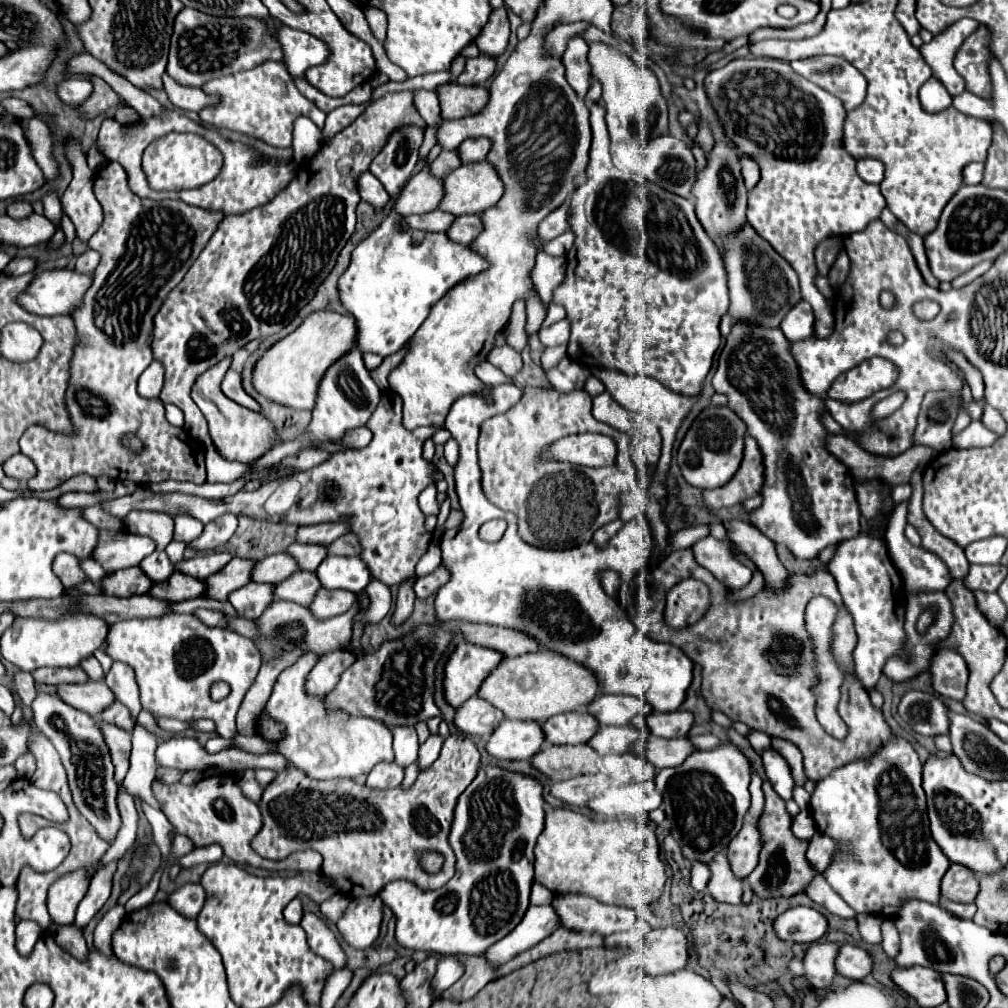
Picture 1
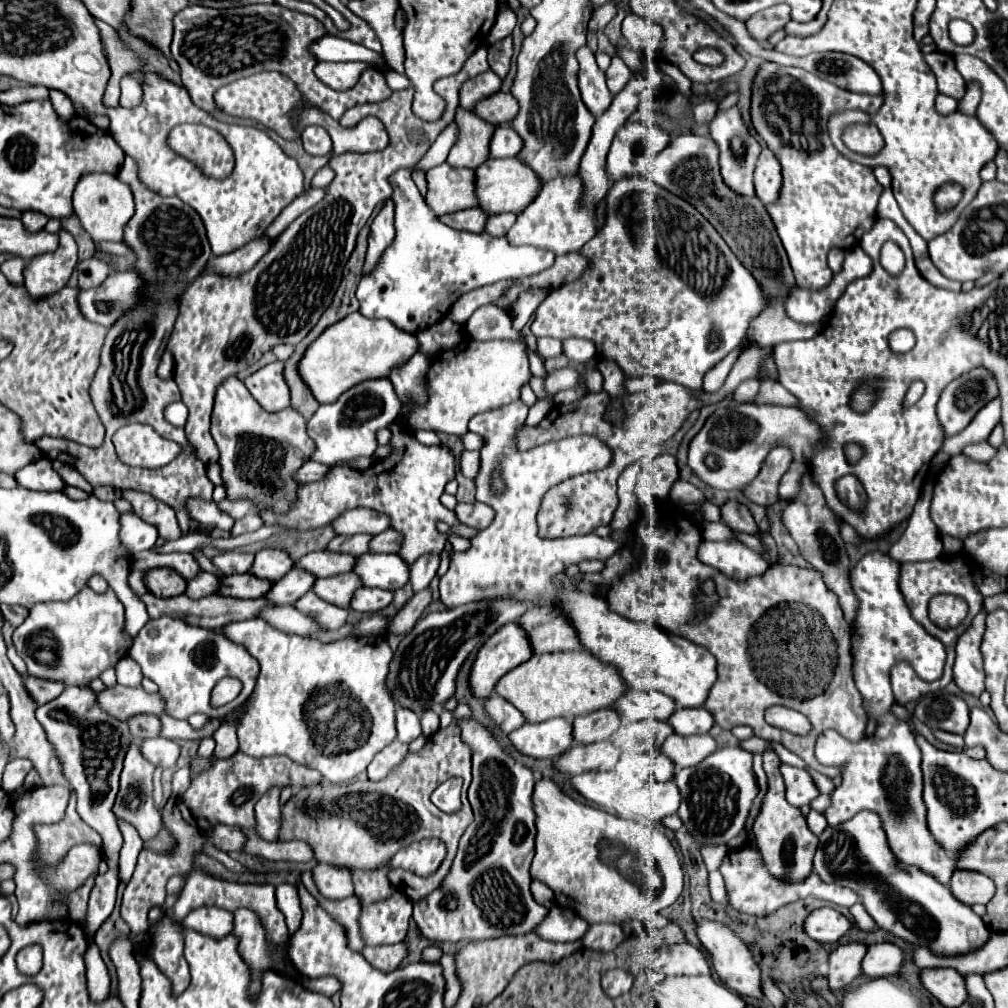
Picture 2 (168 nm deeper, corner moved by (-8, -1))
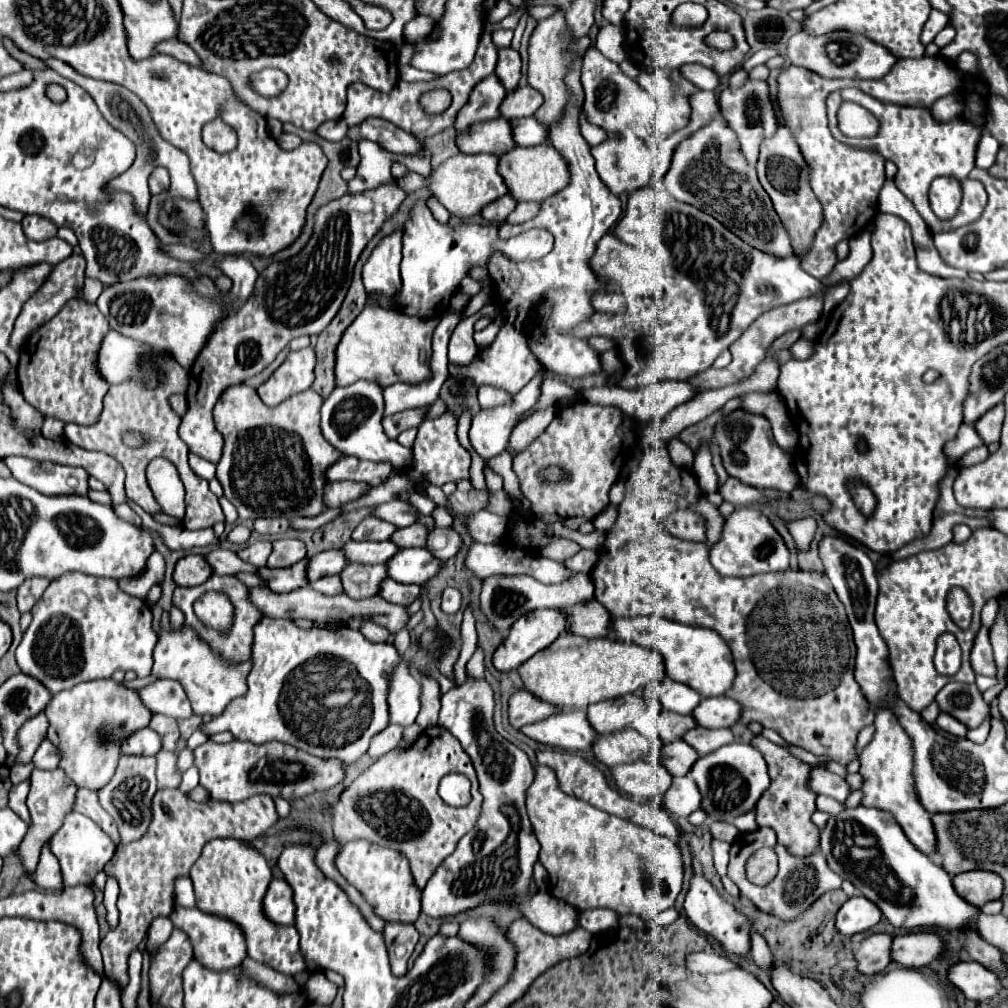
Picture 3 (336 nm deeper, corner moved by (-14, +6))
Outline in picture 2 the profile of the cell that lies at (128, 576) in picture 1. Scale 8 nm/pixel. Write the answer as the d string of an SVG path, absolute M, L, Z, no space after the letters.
M169 568L149 570L145 582L149 592L153 592L155 596L179 596L185 592L185 586L187 586L187 580Z

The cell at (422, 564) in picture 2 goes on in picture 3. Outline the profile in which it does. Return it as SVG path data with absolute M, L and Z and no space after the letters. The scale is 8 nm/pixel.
M435 529L429 533L427 539L427 549L431 551L431 555L439 561L447 561L449 557L453 557L461 547L461 537L457 535L455 529Z

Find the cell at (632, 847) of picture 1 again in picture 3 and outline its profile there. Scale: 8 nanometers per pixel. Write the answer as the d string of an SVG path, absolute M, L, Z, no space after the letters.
M535 765L535 781L527 789L527 813L533 823L535 837L541 845L539 863L549 873L551 893L563 899L579 911L587 909L613 909L617 915L633 913L645 921L651 921L661 911L673 907L677 895L683 887L683 857L677 843L669 837L659 837L651 829L641 827L621 819L617 815L605 813L585 801L579 801L559 789L559 781L553 771L545 765Z

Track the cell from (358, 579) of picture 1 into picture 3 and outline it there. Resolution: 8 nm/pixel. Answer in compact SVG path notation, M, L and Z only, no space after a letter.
M423 547L423 549L399 549L385 565L387 577L399 583L423 585L437 573L441 561L433 559L431 553Z

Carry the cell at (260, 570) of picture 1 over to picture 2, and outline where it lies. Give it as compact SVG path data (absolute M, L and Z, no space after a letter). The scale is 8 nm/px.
M323 550L323 552L313 552L301 558L297 562L297 568L303 568L319 578L325 578L325 576L337 576L337 574L351 572L355 562L357 558L351 554L337 554L337 552Z

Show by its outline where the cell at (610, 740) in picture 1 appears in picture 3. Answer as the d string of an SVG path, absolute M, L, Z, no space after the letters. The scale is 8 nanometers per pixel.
M665 711L665 743L681 739L683 733L687 733L693 727L695 727L695 719L691 715L677 715Z

